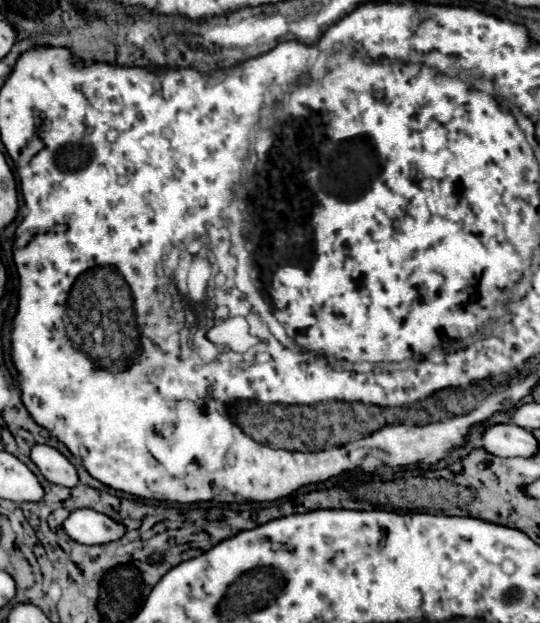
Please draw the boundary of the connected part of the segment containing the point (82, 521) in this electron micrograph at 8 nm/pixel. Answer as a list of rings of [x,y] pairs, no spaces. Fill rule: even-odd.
[[[90,508],[74,510],[64,520],[62,530],[80,544],[106,544],[124,536],[124,526],[120,522]]]

